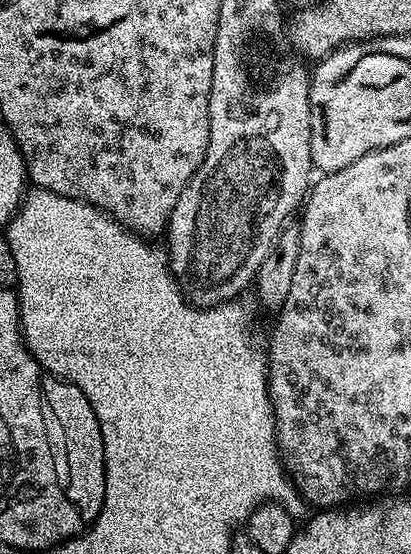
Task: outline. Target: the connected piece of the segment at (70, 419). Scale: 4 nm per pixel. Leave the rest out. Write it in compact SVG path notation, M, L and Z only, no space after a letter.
M44 376L40 380L40 394L53 405L53 411L63 423L62 437L65 447L65 473L69 475L65 490L67 499L80 511L84 520L94 521L104 507L105 489L107 488L107 468L104 457L104 439L100 422L93 412L89 399L77 385L65 382L55 376Z

